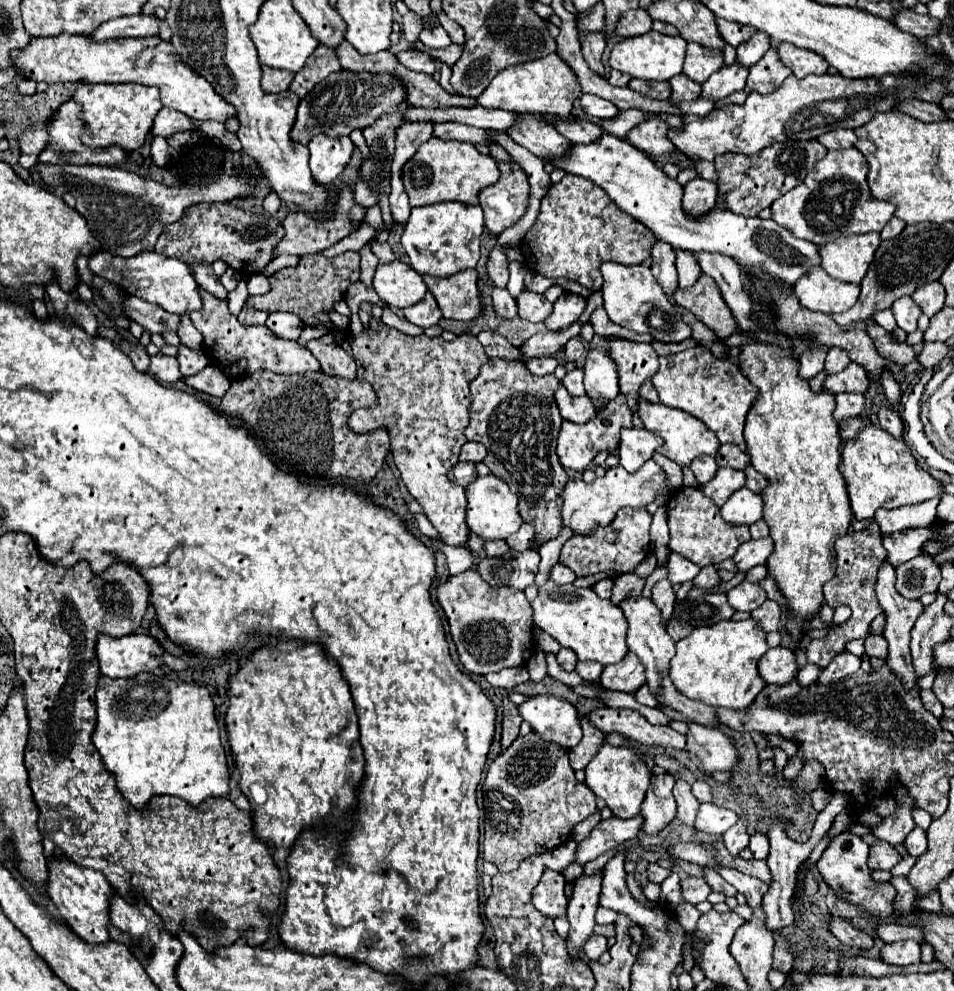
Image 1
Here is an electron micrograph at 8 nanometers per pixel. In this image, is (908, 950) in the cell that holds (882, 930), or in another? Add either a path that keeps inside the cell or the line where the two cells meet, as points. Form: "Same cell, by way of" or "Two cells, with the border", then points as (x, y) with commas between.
Two cells, with the border (886, 943), (892, 943), (895, 941), (909, 939), (921, 943)

